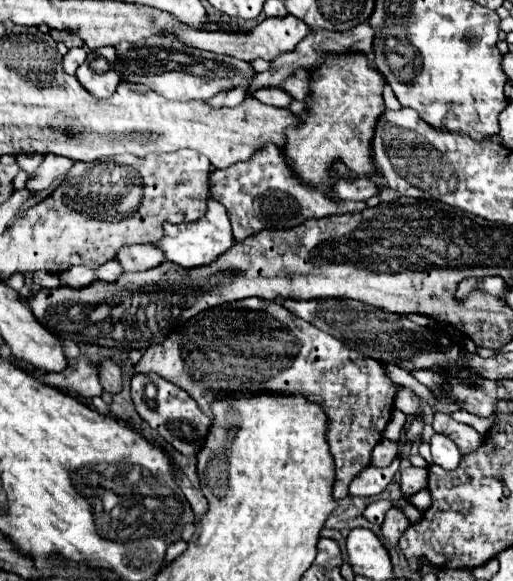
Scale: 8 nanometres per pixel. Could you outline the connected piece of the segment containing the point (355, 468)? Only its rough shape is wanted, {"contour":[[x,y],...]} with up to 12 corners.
{"contour":[[277,302],[209,308],[135,374],[211,402],[303,394],[333,498],[391,418],[383,364]]}

